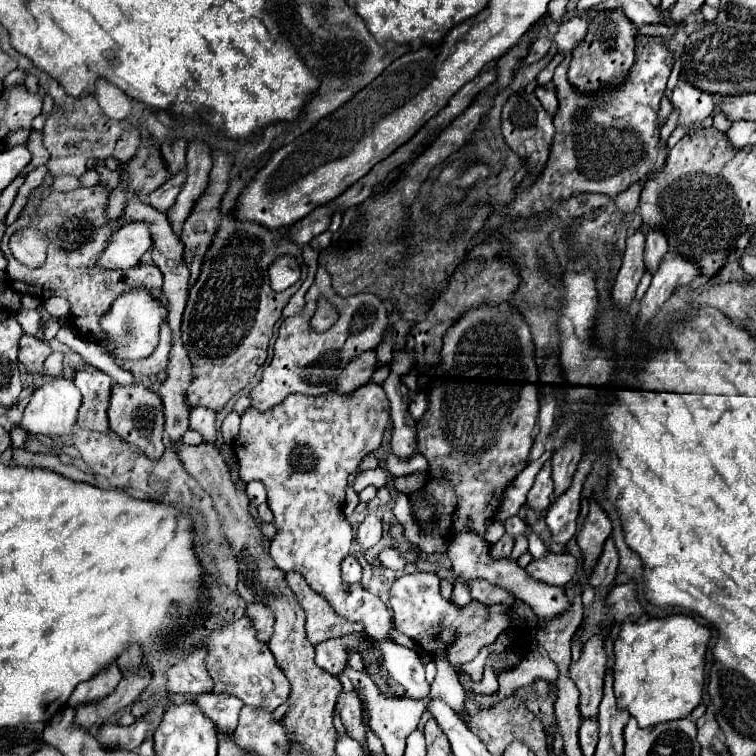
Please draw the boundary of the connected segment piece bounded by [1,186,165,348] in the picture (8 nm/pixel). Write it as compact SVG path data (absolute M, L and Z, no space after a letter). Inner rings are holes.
M45 188L39 192L39 196L43 198L41 206L39 206L39 214L41 214L41 222L39 228L47 230L47 236L51 240L49 250L47 250L47 262L41 268L27 268L25 264L21 264L19 260L15 260L9 252L9 236L13 232L17 232L21 226L27 226L27 216L25 212L21 212L21 216L7 226L3 242L1 242L1 250L5 254L5 258L9 260L7 264L7 282L9 286L19 292L19 294L29 294L33 298L39 298L41 302L45 302L51 296L61 296L65 300L69 300L71 304L71 314L69 314L69 322L71 326L85 338L101 344L103 348L109 348L103 340L105 336L101 336L101 326L99 320L101 316L109 310L109 304L125 290L137 286L137 284L145 284L161 302L163 302L163 276L161 270L153 264L137 264L129 270L117 270L117 272L101 272L101 268L97 268L97 256L101 256L109 234L113 234L113 226L109 224L109 220L105 218L105 208L107 208L107 200L109 200L109 190L105 188L75 188L69 192L59 192L55 188Z

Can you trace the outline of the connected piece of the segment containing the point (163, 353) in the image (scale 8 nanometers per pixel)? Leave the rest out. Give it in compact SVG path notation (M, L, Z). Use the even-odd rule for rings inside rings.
M165 322L161 326L161 340L157 350L153 352L153 356L149 356L147 360L139 360L139 362L119 362L121 368L141 374L141 376L157 376L163 374L167 370L167 362L169 362L169 352L171 352L171 344L173 344L173 336L171 336L171 328Z

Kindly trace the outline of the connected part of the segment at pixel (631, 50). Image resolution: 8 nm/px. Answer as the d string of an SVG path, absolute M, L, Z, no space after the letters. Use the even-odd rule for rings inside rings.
M603 10L589 20L589 30L581 44L571 50L569 80L581 92L593 92L601 86L623 84L625 76L635 60L635 36L637 26L621 10Z

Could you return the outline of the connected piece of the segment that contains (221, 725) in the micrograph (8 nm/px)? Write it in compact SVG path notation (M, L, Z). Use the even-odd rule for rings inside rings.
M205 692L205 694L169 694L167 700L171 704L183 704L183 702L193 702L197 704L207 718L211 718L217 726L217 730L231 734L237 728L239 720L239 710L241 710L241 700L237 700L231 694L215 694L215 692Z

